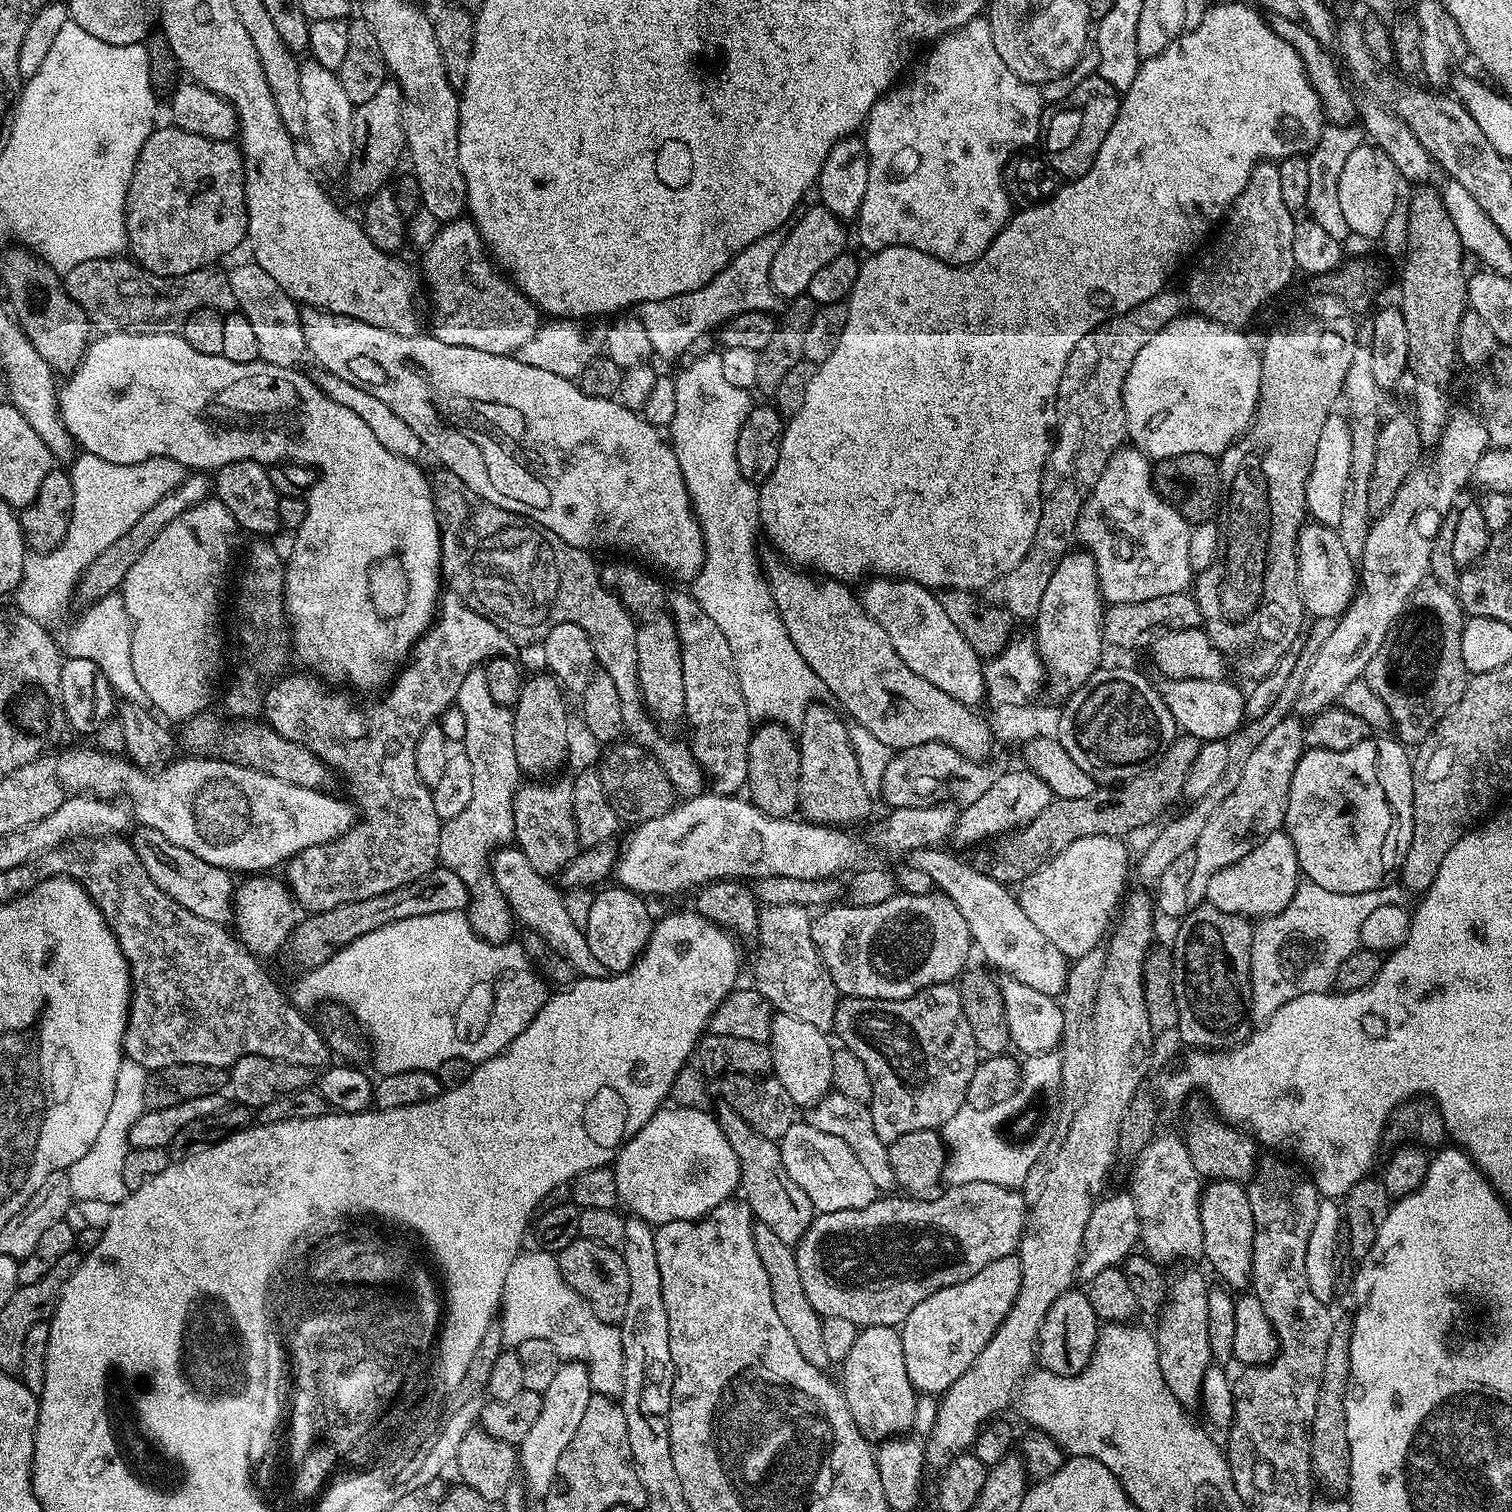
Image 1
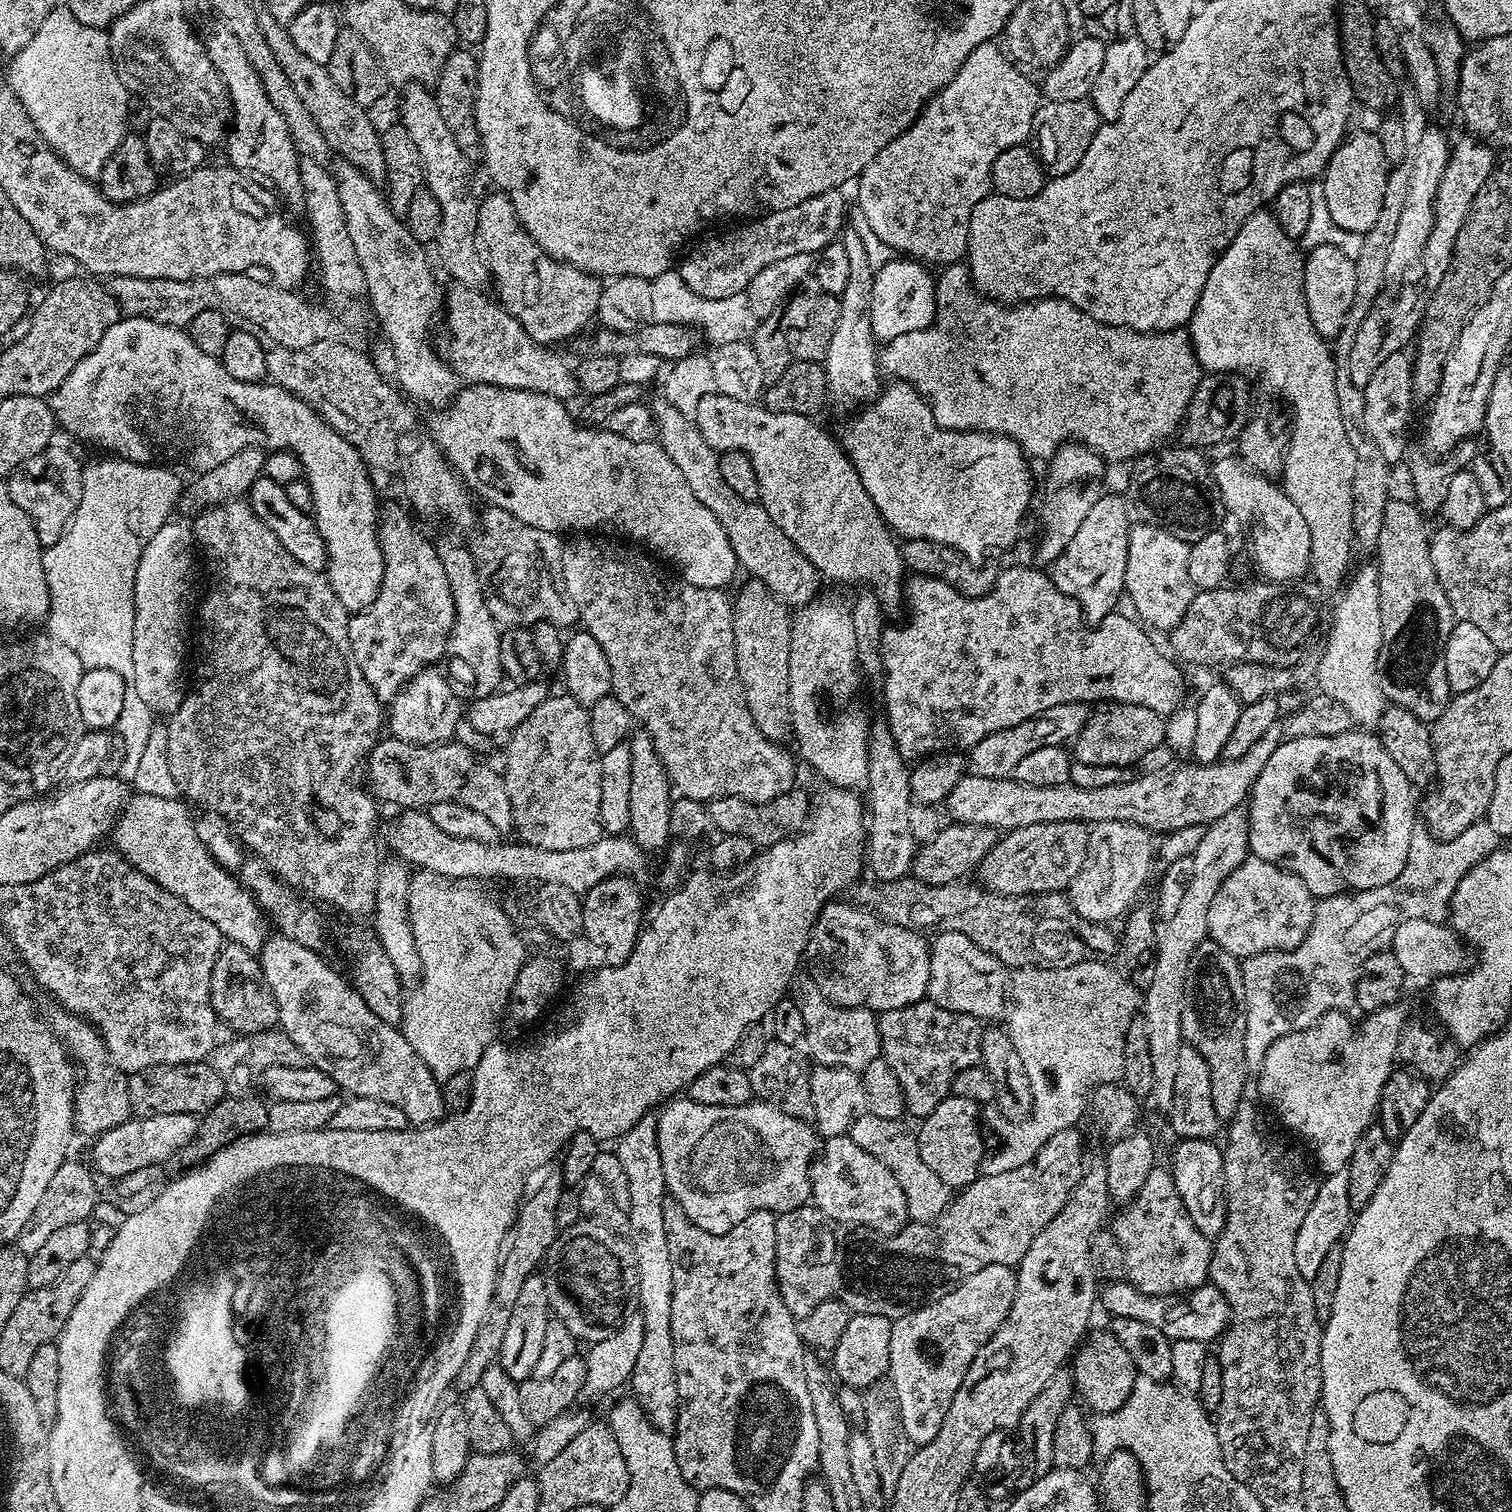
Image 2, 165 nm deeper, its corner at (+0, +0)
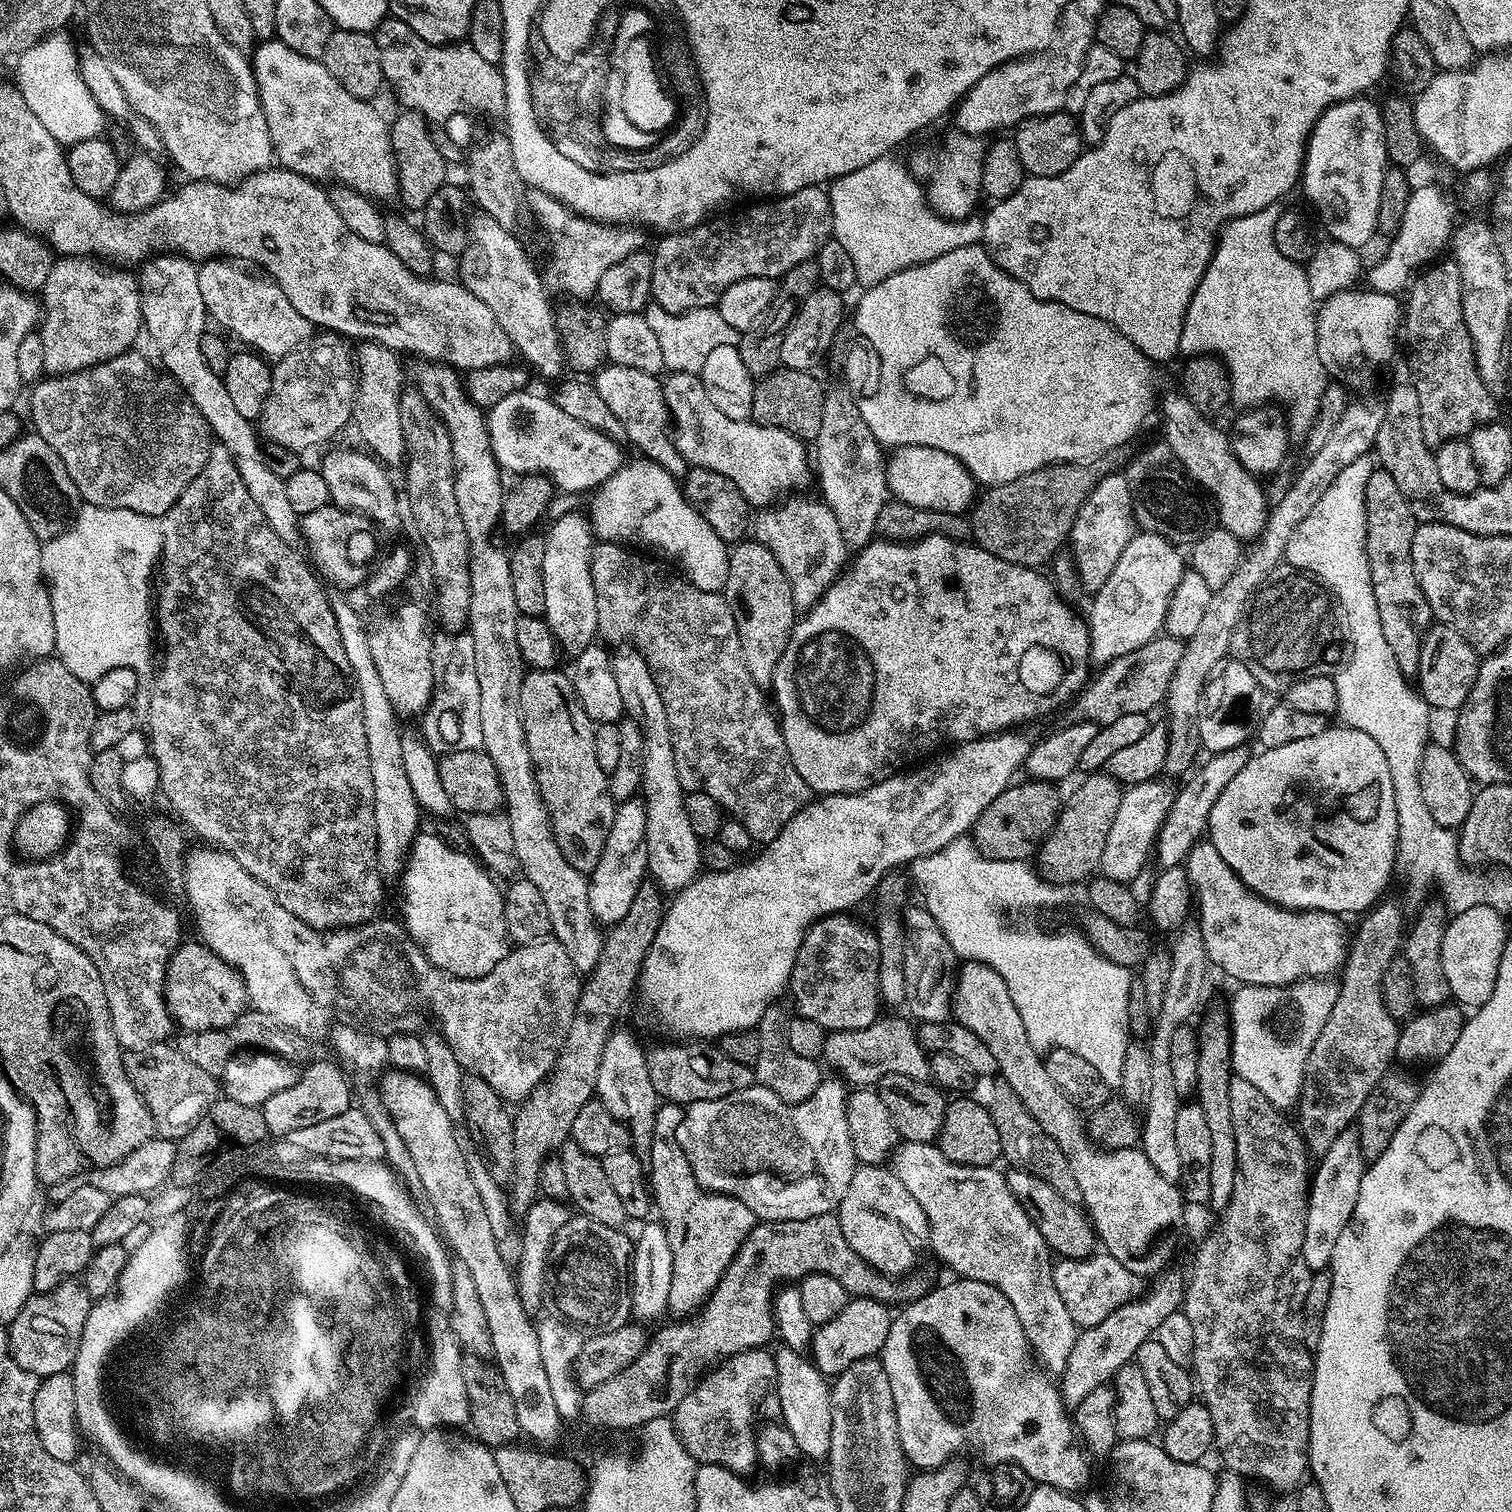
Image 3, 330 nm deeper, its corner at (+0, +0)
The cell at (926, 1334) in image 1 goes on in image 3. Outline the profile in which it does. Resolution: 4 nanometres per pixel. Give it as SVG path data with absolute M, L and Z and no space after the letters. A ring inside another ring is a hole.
M952 1278L949 1284L944 1284L941 1288L934 1289L933 1292L932 1289L925 1291L923 1296L918 1296L915 1300L905 1303L901 1308L904 1309L892 1316L890 1334L886 1334L886 1342L878 1358L884 1363L886 1378L890 1378L890 1394L894 1394L894 1414L898 1418L898 1438L902 1442L904 1456L913 1469L935 1470L943 1468L945 1464L955 1461L957 1459L955 1456L959 1452L964 1452L969 1448L970 1451L977 1452L988 1464L1012 1466L1008 1464L1016 1463L1021 1468L1017 1469L1037 1485L1045 1484L1069 1494L1083 1493L1089 1487L1087 1484L1092 1480L1092 1468L1088 1465L1089 1453L1078 1439L1076 1425L1064 1399L1060 1397L1059 1387L1054 1383L1053 1377L1045 1374L1038 1367L1034 1353L1028 1347L1028 1339L1022 1330L1022 1322L1018 1322L1018 1314L1014 1314L1014 1306L1006 1298L1006 1294L1002 1294L1002 1290L998 1290L986 1282ZM1007 1400L1012 1400L1012 1421L1009 1424L1000 1420L1000 1415L1004 1412L1004 1403Z

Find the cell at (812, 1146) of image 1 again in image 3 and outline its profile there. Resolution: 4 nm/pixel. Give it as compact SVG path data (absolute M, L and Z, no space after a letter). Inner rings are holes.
M860 1164L854 1178L850 1178L850 1190L842 1198L838 1209L840 1229L854 1254L868 1263L873 1272L889 1278L900 1278L916 1264L916 1259L929 1247L928 1223L922 1206L914 1202L914 1197L902 1182L898 1182L895 1172L877 1164Z

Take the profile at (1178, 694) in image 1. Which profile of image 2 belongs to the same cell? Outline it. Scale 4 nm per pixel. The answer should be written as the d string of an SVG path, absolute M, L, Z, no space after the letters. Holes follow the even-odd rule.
M1008 568L999 577L993 579L992 589L982 598L966 598L960 596L944 580L932 576L913 575L906 584L906 608L912 617L908 624L901 628L883 629L881 638L880 656L883 657L884 673L882 686L884 686L884 708L888 719L889 728L893 738L896 739L897 750L905 758L928 758L933 754L944 754L949 750L967 750L973 748L982 738L994 734L1000 730L1006 730L1012 726L1018 726L1018 722L1026 722L1035 716L1041 716L1051 707L1062 703L1091 702L1115 702L1118 704L1137 704L1146 706L1150 710L1159 712L1161 717L1168 718L1168 715L1180 704L1184 696L1184 676L1180 673L1181 665L1175 659L1167 660L1158 649L1152 645L1152 640L1147 636L1149 633L1131 615L1123 616L1120 610L1112 612L1099 624L1088 627L1080 608L1069 596L1057 590L1056 584L1052 581L1047 571L1032 568Z

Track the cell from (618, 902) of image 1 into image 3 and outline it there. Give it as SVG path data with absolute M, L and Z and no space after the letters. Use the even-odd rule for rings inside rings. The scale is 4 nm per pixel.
M643 799L619 801L614 822L610 822L610 834L606 834L606 846L602 846L602 858L588 876L590 914L597 924L611 926L626 918L626 910L634 903L638 890L648 876L648 851L646 850L646 810Z

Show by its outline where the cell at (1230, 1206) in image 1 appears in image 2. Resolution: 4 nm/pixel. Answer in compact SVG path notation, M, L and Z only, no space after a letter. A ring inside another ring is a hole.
M1180 1140L1172 1152L1170 1171L1190 1222L1206 1237L1215 1238L1224 1229L1228 1203L1224 1197L1224 1153L1212 1140Z

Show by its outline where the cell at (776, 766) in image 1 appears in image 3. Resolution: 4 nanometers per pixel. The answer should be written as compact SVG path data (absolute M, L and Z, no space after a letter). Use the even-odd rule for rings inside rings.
M745 538L729 551L730 574L726 574L723 598L734 614L738 642L742 642L742 662L750 670L750 678L761 690L771 689L774 670L792 628L798 619L798 609L790 594L790 582L778 566L778 558L770 554L755 538Z

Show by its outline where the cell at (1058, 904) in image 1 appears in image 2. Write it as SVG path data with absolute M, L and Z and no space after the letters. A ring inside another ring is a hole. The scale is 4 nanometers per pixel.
M1130 822L1091 825L1085 864L1066 889L1069 903L1095 924L1119 921L1137 903L1136 895L1152 872L1152 860L1154 864L1154 836L1142 826Z

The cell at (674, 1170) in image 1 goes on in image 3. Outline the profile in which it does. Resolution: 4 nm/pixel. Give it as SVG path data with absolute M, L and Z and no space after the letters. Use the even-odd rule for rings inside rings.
M821 1079L816 1093L806 1102L797 1104L784 1104L782 1098L778 1098L778 1094L759 1086L753 1086L730 1094L726 1098L714 1098L706 1102L694 1102L687 1105L684 1108L684 1117L678 1126L676 1137L686 1154L686 1162L690 1162L690 1170L694 1170L694 1178L698 1178L701 1186L709 1192L720 1192L725 1197L728 1196L728 1188L732 1188L732 1196L738 1198L746 1206L750 1206L750 1210L764 1220L801 1220L802 1218L820 1217L826 1213L835 1213L839 1209L846 1190L850 1190L850 1178L854 1178L858 1161L854 1154L854 1146L850 1142L850 1126L846 1122L846 1106L850 1092L843 1079L832 1079L836 1080Z

